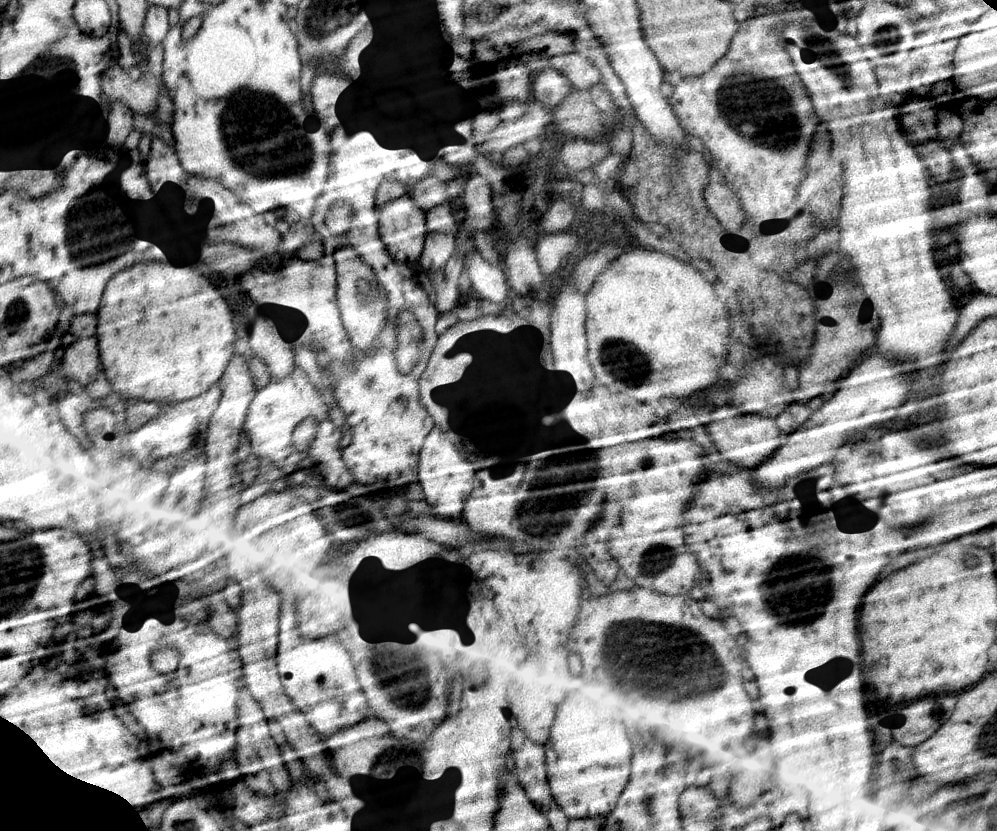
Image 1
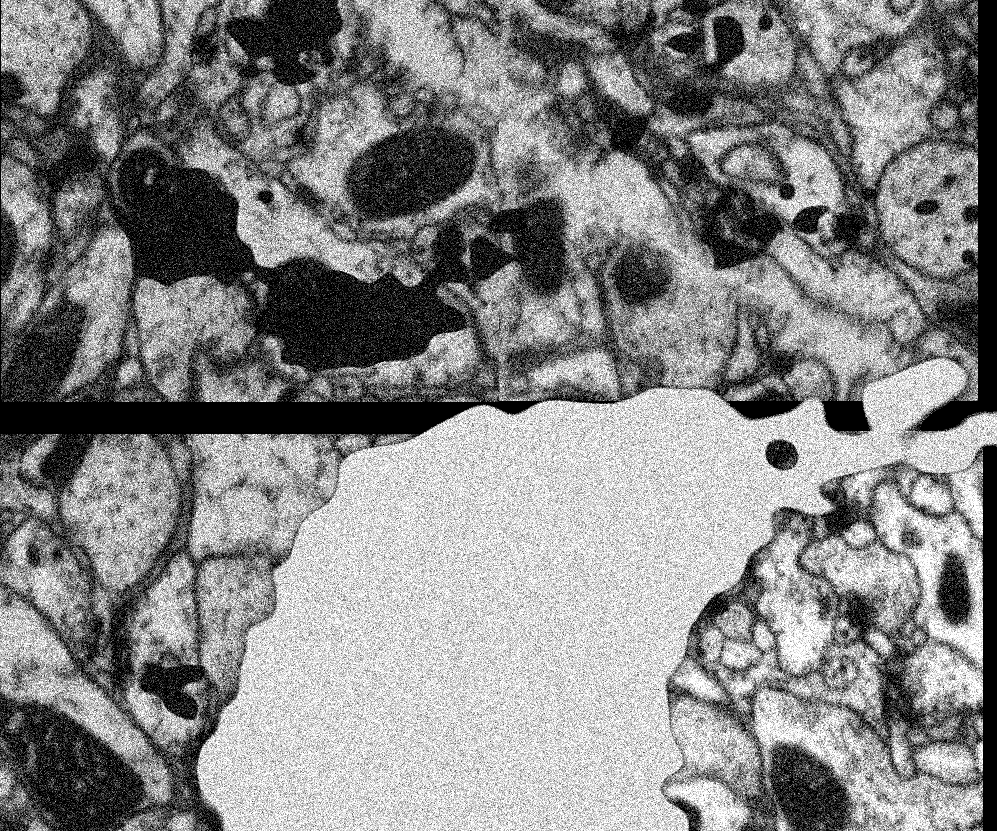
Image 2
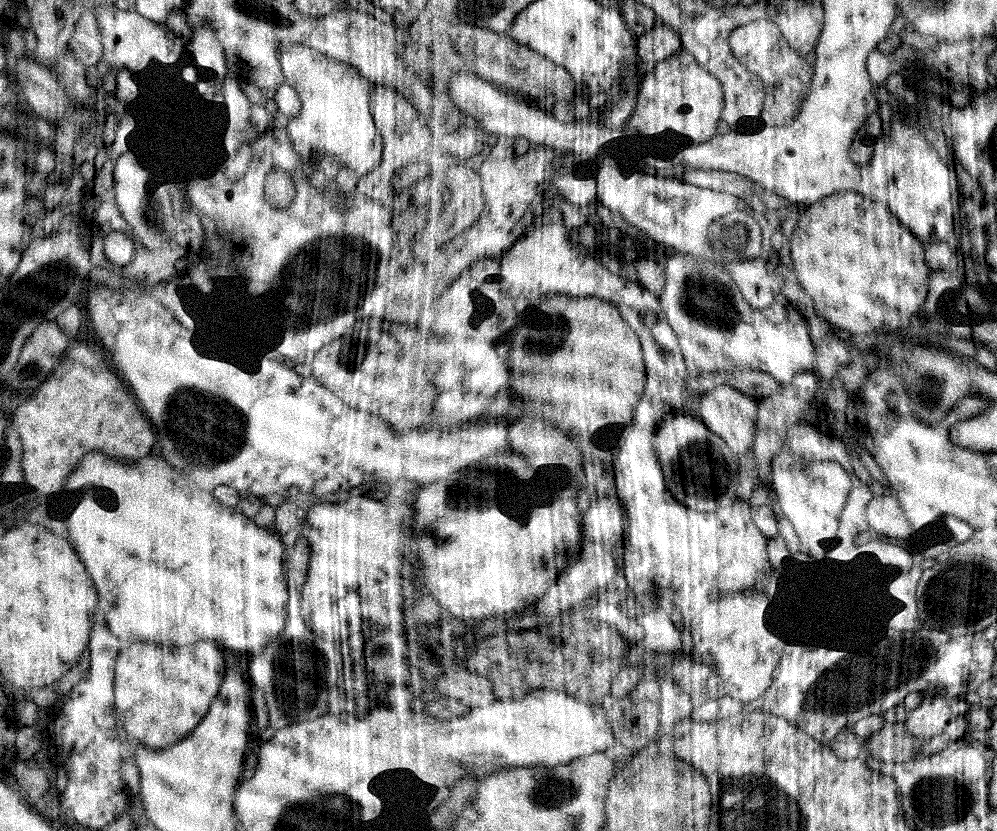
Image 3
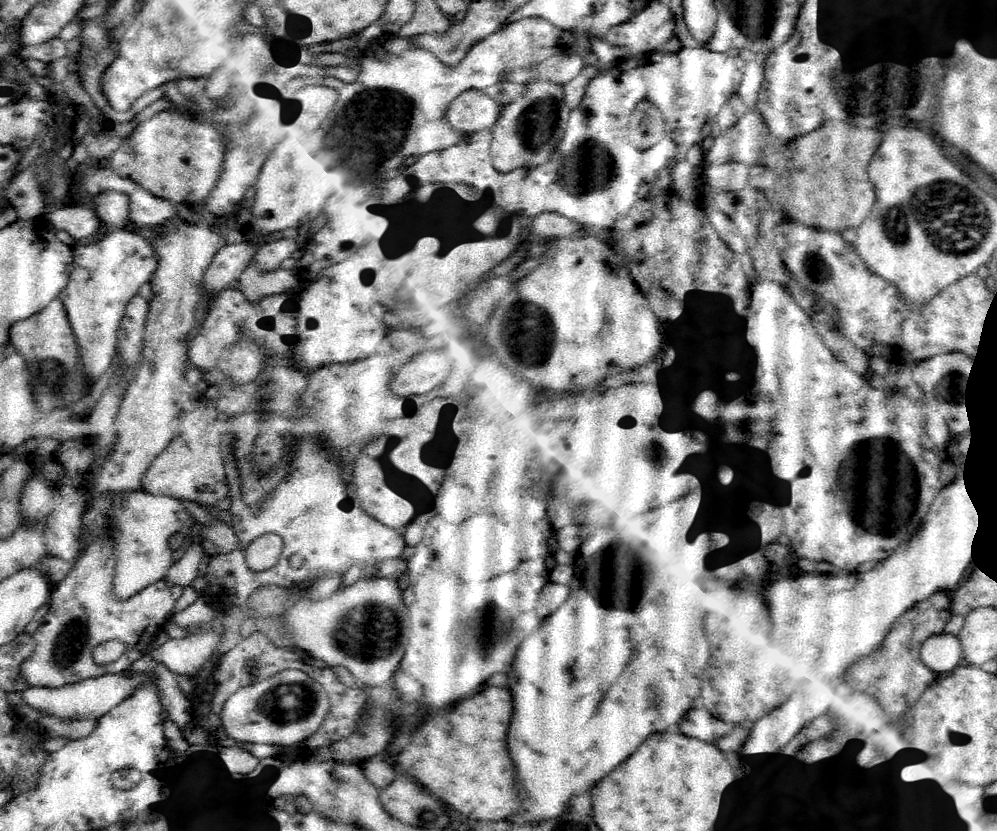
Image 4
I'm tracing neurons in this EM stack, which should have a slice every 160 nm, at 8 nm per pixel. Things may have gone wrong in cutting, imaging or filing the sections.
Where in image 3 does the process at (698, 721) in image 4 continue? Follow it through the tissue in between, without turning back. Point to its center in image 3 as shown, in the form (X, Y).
(80, 733)

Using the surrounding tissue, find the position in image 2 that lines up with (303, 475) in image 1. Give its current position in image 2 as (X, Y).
(747, 128)

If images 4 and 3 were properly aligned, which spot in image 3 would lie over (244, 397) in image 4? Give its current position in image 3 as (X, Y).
(464, 180)

